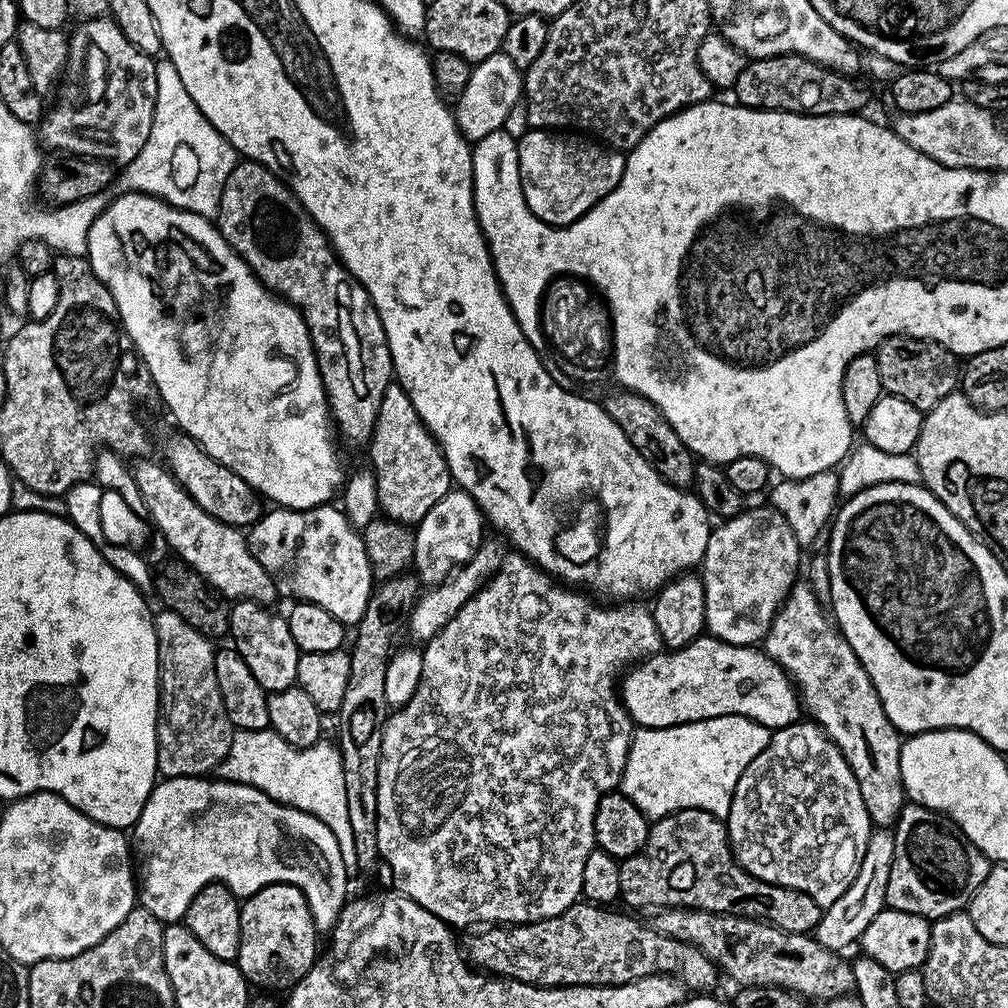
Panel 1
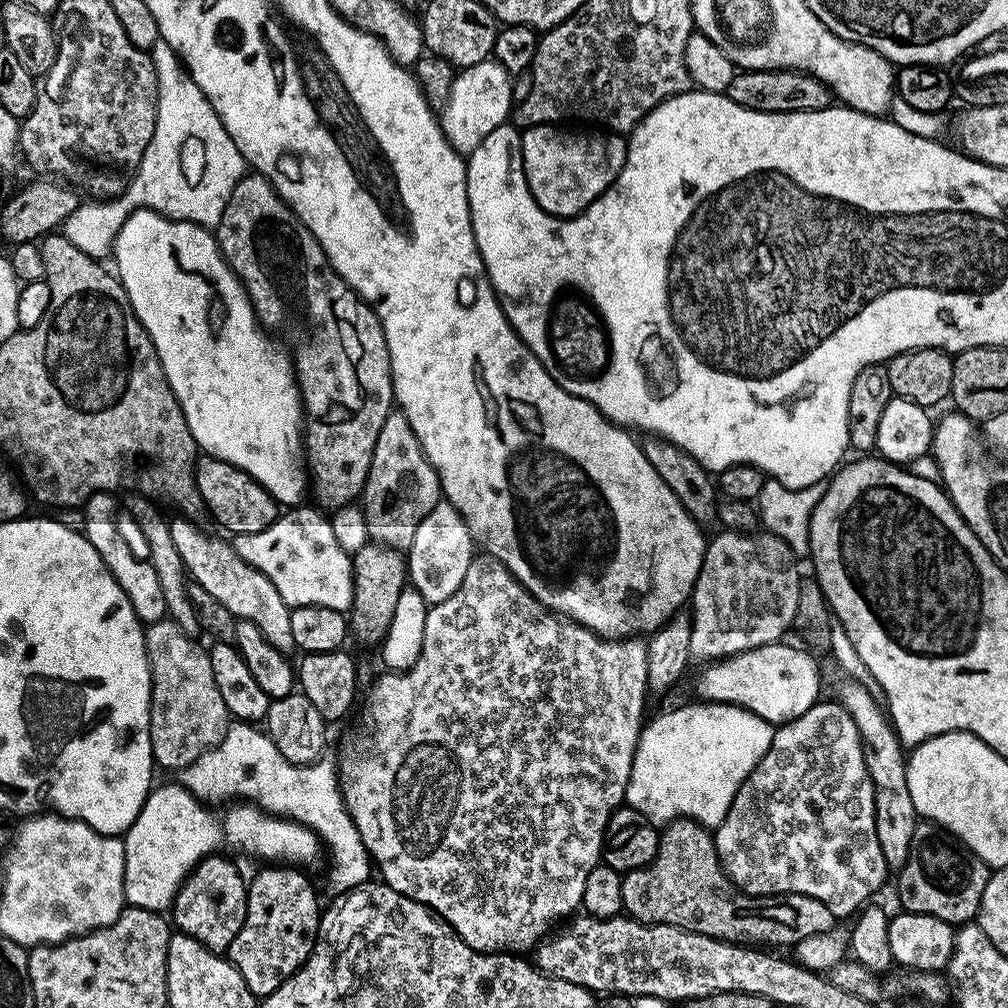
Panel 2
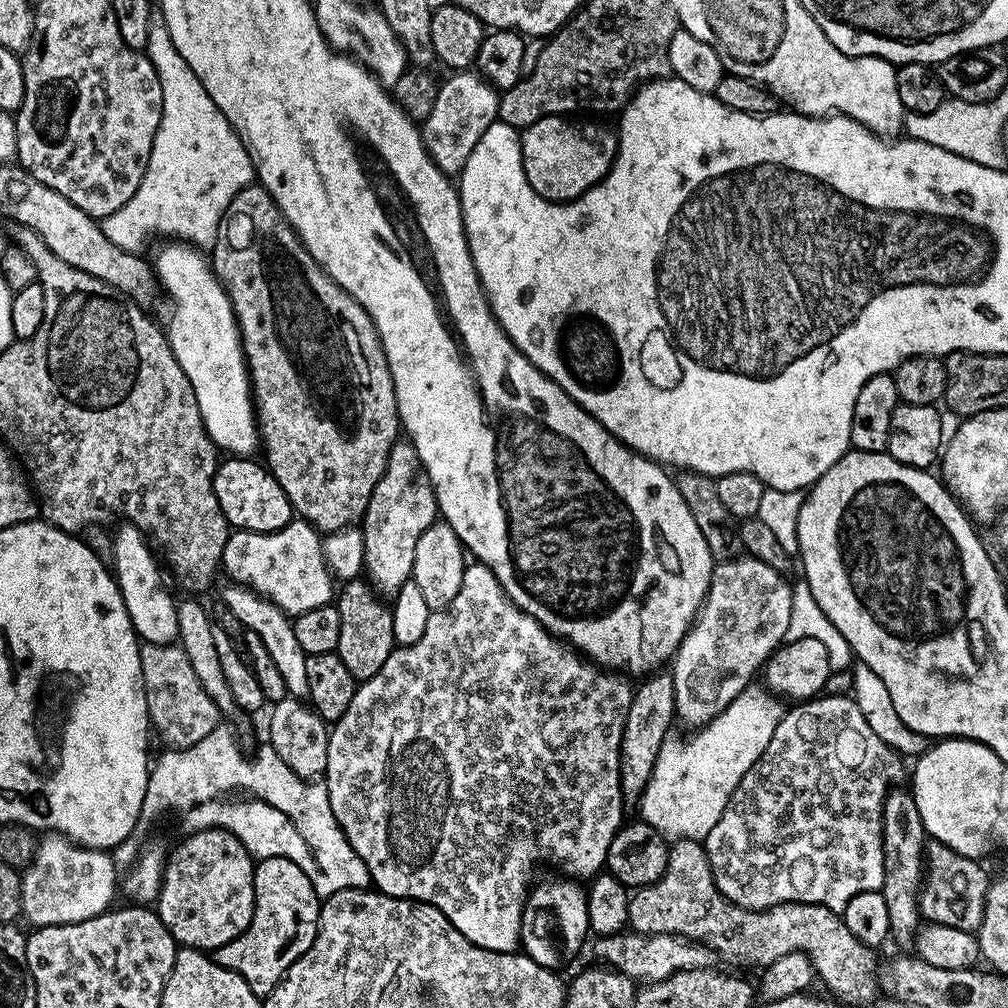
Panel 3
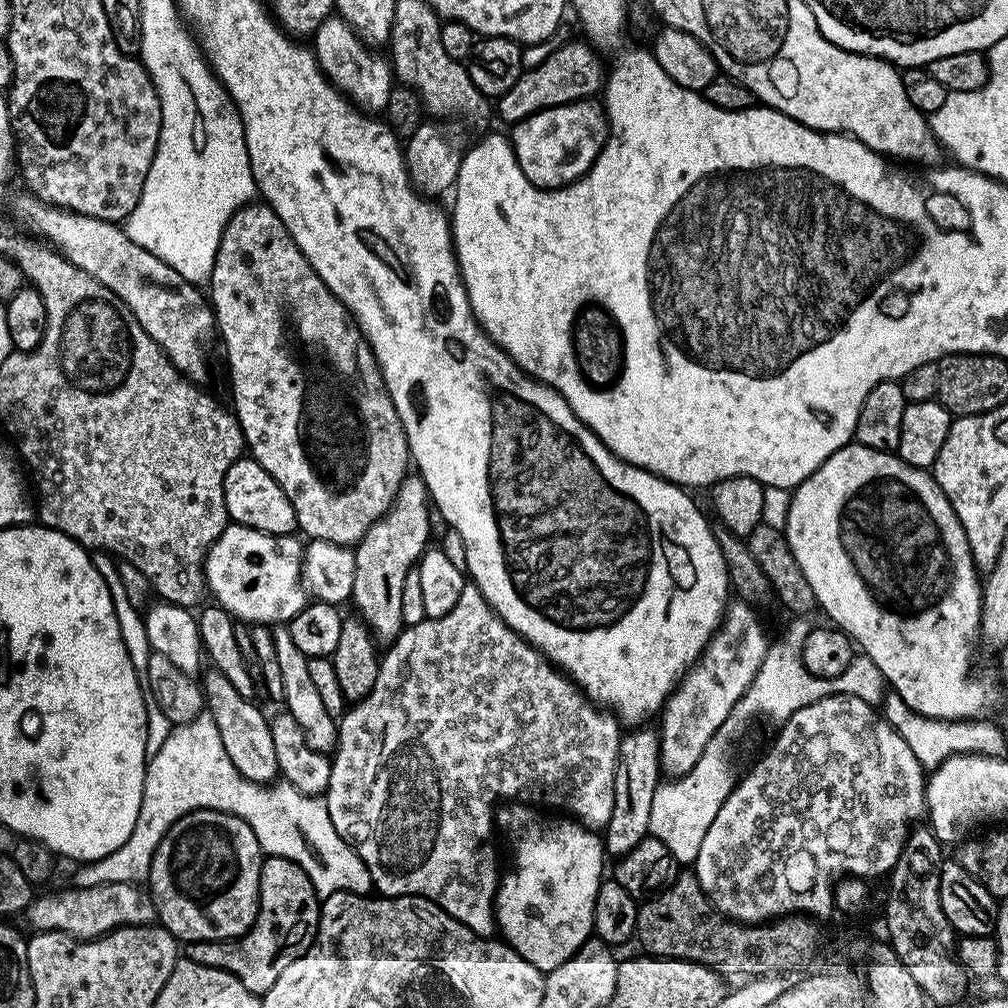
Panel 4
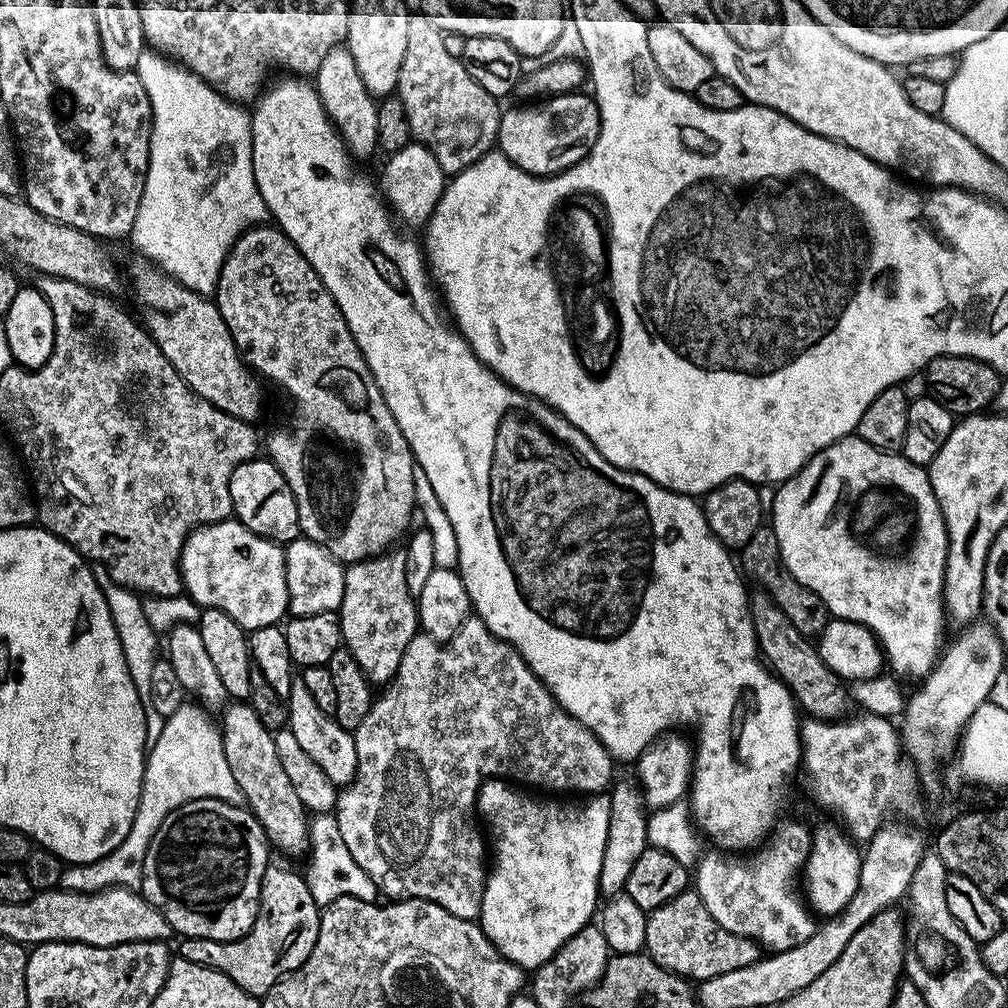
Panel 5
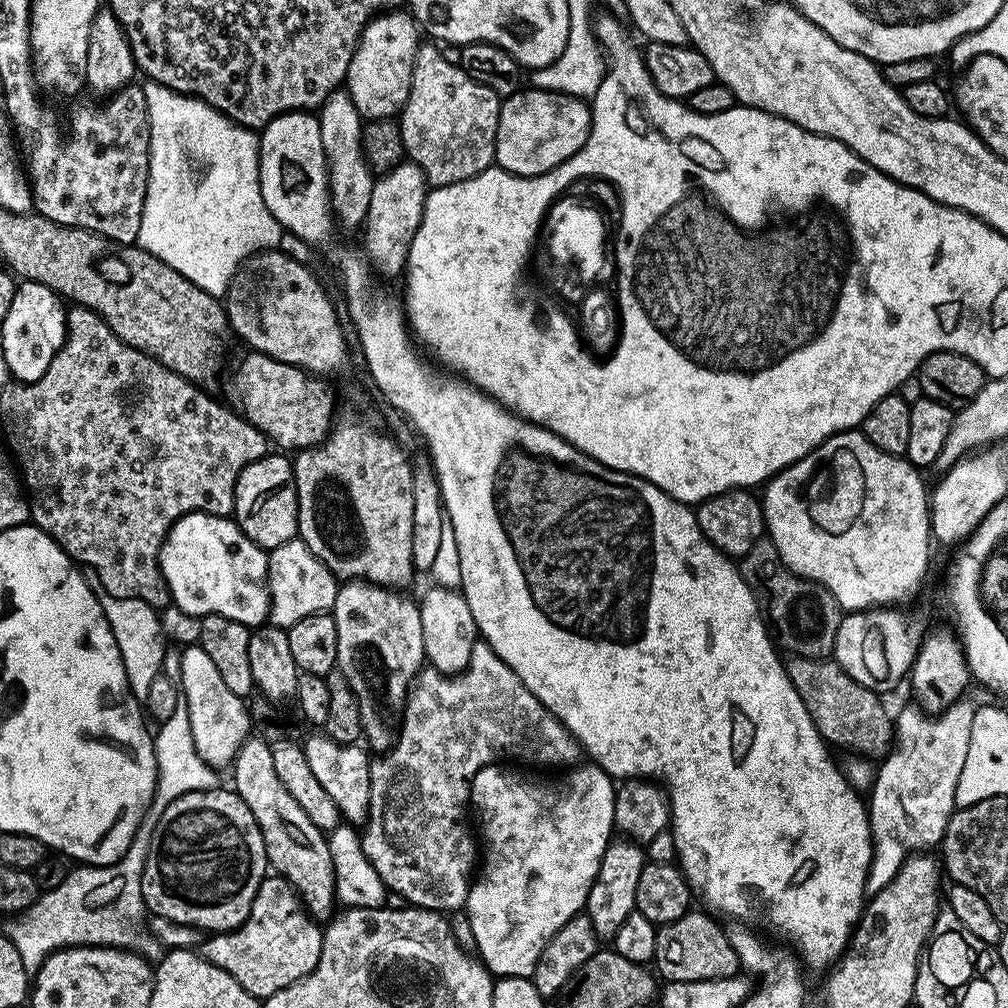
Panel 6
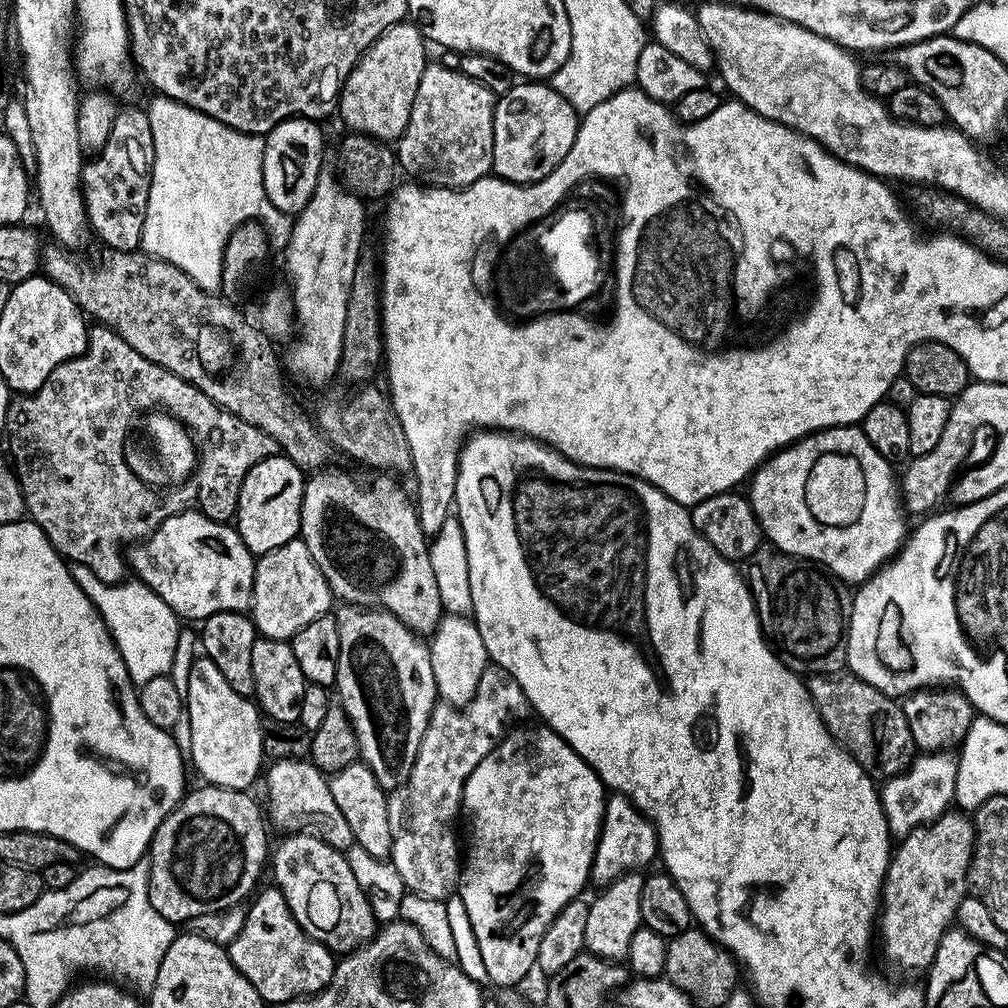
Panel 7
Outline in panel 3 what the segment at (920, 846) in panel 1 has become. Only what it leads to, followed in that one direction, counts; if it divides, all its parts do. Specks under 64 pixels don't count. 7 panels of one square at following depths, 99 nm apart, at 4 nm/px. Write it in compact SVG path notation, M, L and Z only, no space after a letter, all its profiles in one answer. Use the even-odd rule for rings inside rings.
M934 839L927 841L924 850L924 882L920 886L920 914L925 921L942 926L954 926L958 930L976 932L982 926L982 914L986 906L986 894L990 876L984 873L983 863L980 860L971 860Z

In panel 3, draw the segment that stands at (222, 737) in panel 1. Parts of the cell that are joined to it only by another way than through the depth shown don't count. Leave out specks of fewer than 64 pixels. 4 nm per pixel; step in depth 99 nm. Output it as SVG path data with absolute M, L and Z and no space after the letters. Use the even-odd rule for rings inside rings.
M141 643L140 665L150 728L155 735L156 732L160 735L164 746L194 746L194 742L202 742L202 738L222 722L218 706L214 706L214 698L210 698L202 688L202 682L198 682L198 674L194 674L194 666L190 666L190 658L186 658L179 643Z

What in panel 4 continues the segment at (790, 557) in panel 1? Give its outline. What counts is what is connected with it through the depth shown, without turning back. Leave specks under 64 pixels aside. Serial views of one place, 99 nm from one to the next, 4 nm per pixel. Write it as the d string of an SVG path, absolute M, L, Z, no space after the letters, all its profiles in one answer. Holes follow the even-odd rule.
M729 603L724 609L720 627L704 647L704 653L688 669L659 713L660 770L665 777L685 776L694 770L698 758L702 758L706 750L706 742L714 738L736 703L748 693L748 687L754 682L770 643L768 632L756 612L759 611L751 604Z

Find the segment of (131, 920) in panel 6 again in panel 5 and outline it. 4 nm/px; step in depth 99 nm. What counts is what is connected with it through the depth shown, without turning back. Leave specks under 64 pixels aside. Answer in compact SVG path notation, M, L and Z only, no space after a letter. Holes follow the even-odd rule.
M186 702L182 706L178 706L178 710L174 710L174 714L169 716L163 716L158 714L158 710L154 710L150 706L145 707L144 713L146 714L146 730L148 731L148 744L150 747L146 752L146 759L144 762L144 777L142 778L142 790L140 791L140 797L138 798L138 810L134 814L134 822L130 826L130 834L126 834L126 838L119 844L119 846L113 850L110 854L103 856L101 860L95 860L93 864L74 864L65 867L64 878L62 881L63 887L69 888L71 892L98 892L102 888L115 888L117 886L122 888L135 889L140 883L142 874L144 873L144 863L146 862L146 850L150 850L150 842L154 838L154 834L158 834L158 826L162 826L162 822L166 818L166 814L170 814L174 810L178 810L178 806L182 806L186 802L191 800L197 800L198 798L214 798L215 800L229 800L231 804L243 805L245 798L240 793L240 787L238 782L234 782L234 774L230 771L230 762L226 762L226 750L224 749L224 737L221 729L212 725L212 720L209 709L205 705L199 702Z

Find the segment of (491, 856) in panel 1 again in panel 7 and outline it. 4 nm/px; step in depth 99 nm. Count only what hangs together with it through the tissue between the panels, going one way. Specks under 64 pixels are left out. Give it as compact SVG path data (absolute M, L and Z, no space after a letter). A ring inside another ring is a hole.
M489 666L489 668L484 671L482 674L482 682L478 682L478 690L474 694L474 698L470 703L464 705L463 708L453 708L452 705L443 702L437 703L436 709L430 714L430 722L426 726L426 734L422 734L422 746L418 746L418 758L414 758L414 766L410 770L406 782L388 796L388 818L390 820L390 838L392 839L392 855L390 857L390 862L398 870L398 874L402 878L405 889L407 889L409 893L421 895L422 898L445 901L457 891L462 867L462 848L461 845L456 845L456 815L461 815L462 812L466 778L470 774L474 774L474 766L478 766L478 762L482 762L482 758L486 758L486 754L490 754L490 750L494 750L494 746L499 744L505 732L509 731L510 723L508 724L508 720L516 720L512 722L523 721L520 719L526 714L529 715L529 712L528 699L522 690L522 686L518 686L518 682L514 682L514 678L506 670L502 670L495 666Z

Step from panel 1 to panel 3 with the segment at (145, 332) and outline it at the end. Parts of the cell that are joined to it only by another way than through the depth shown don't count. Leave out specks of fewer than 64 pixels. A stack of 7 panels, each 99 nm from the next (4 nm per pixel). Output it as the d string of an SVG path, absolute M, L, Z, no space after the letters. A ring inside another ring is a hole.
M168 242L157 254L156 264L154 260L154 272L159 287L161 284L168 291L168 300L172 303L166 323L170 350L174 350L174 358L178 358L178 366L182 366L186 378L190 378L190 386L194 390L194 398L198 398L198 410L210 438L217 449L228 451L225 453L240 458L251 457L261 439L252 402L252 385L248 379L248 364L244 361L244 347L240 341L240 327L236 325L236 315L226 290L220 285L220 279L213 272L205 253L187 242Z

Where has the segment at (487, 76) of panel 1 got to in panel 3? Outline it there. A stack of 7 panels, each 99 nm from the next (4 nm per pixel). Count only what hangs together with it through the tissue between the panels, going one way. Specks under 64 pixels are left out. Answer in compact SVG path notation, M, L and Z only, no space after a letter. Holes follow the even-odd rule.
M456 70L449 76L452 77L440 84L434 110L430 110L430 118L422 121L422 135L426 150L438 170L450 178L456 178L466 166L470 150L478 146L478 138L486 134L486 126L497 123L500 97L497 89L475 71Z

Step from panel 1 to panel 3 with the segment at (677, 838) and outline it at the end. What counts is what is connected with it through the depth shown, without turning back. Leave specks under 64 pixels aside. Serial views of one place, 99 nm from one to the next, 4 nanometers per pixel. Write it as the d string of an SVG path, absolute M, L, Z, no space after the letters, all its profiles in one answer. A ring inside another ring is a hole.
M678 840L675 841L668 849L668 861L666 862L666 870L662 874L662 878L658 878L658 882L654 882L645 888L637 888L628 897L628 928L634 932L641 932L644 936L685 936L687 940L694 941L695 944L705 944L708 948L716 953L721 961L729 960L732 964L753 964L757 970L763 970L782 958L786 954L794 954L795 952L804 952L808 956L815 975L818 977L819 983L822 982L829 988L833 997L846 1000L850 1004L856 1004L859 1000L864 1000L868 996L868 983L875 981L878 976L878 963L876 964L877 953L868 945L863 944L858 938L854 938L854 934L850 934L850 926L846 926L843 915L838 912L832 912L826 906L821 904L779 904L778 906L770 906L762 910L750 910L743 908L737 904L732 904L726 897L716 888L714 882L714 874L710 870L710 862L708 855L704 849L703 843L699 840Z

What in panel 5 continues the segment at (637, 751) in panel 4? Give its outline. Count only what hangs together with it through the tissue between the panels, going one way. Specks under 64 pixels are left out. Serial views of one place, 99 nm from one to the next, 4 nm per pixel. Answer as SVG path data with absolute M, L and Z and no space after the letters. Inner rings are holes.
M617 779L611 785L608 801L610 802L610 826L606 834L606 850L602 850L602 870L598 874L600 896L611 898L621 895L626 886L626 878L630 878L630 870L638 863L638 858L649 848L648 817L644 802L644 793L635 779Z

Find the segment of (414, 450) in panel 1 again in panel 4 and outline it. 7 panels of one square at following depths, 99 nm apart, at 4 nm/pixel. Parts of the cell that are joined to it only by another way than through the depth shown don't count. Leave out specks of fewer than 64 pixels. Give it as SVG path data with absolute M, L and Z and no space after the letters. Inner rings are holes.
M409 474L398 486L396 501L388 508L388 512L366 530L366 534L355 545L356 561L354 562L354 590L351 603L356 604L355 611L361 620L367 624L372 635L380 642L391 642L406 626L402 618L402 585L406 582L406 574L410 574L418 564L421 556L429 547L428 535L432 532L432 520L428 517L430 512L430 497L428 487L419 474Z

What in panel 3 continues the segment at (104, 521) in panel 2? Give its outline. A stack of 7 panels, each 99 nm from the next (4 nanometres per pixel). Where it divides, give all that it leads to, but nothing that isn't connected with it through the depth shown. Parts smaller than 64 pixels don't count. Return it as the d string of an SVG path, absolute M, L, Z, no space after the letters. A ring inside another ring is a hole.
M124 522L121 525L116 532L116 537L112 540L110 568L115 575L116 585L120 588L122 602L126 602L126 614L130 614L130 622L134 626L137 637L143 643L173 643L179 637L178 610L174 596L168 593L168 588L164 585L165 573L153 549L146 543L144 533L139 532L133 524Z

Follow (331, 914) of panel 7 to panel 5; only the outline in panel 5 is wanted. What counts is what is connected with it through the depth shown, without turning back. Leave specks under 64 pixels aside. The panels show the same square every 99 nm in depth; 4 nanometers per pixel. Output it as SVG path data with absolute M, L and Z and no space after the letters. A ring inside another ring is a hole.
M247 702L229 703L223 712L222 735L226 762L230 762L234 782L238 782L247 807L263 826L269 845L273 849L281 848L284 852L300 852L303 848L305 851L309 847L310 824L306 819L306 809L302 806L298 794L294 794L294 786L286 775L286 770L282 770L274 733L266 726L262 726L258 714L254 714L251 704Z

